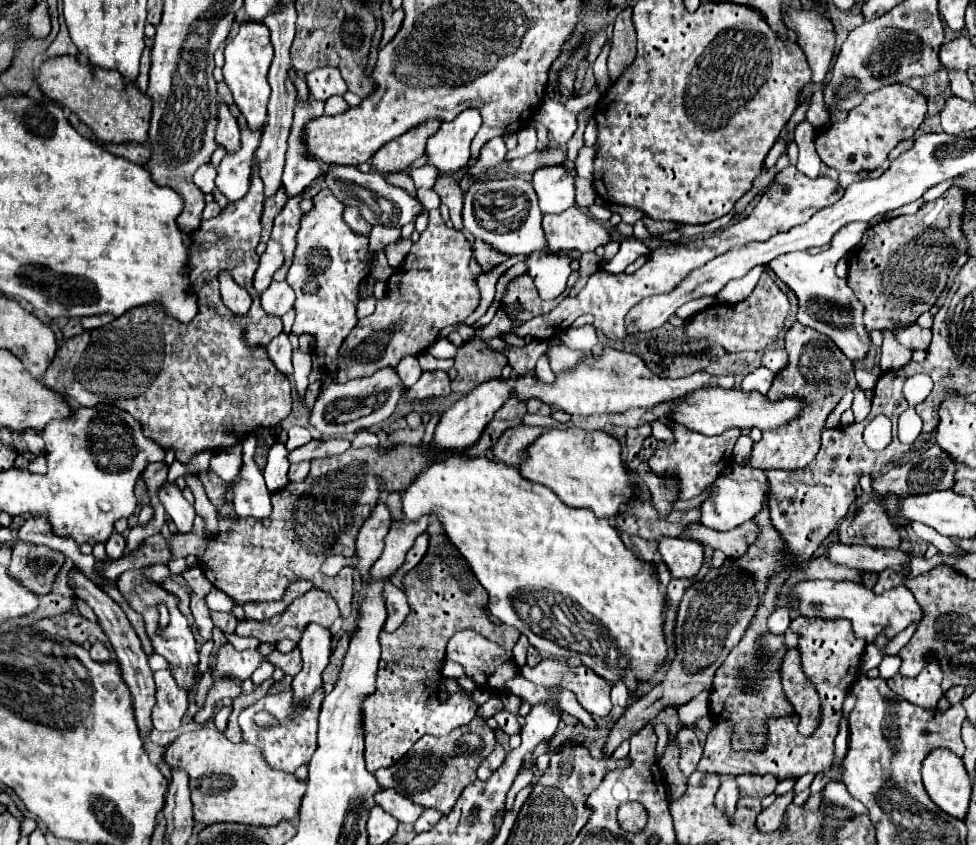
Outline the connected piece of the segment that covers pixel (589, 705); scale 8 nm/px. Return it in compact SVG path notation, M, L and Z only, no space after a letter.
M543 658L535 668L531 666L523 666L519 668L521 670L521 676L525 676L527 680L531 680L533 684L541 684L545 688L551 688L551 686L561 686L561 688L567 688L571 692L575 692L579 704L591 714L591 716L601 716L605 718L609 712L611 712L611 700L609 700L609 692L611 692L611 686L607 680L599 678L597 674L593 674L591 668L585 668L583 664L569 664L567 660L559 660L559 658Z

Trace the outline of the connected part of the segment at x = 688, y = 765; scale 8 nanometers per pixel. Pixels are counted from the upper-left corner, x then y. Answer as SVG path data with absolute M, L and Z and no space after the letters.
M681 728L677 734L677 744L681 750L679 752L679 770L683 772L683 776L689 776L695 770L701 754L703 754L703 748L701 748L693 728Z

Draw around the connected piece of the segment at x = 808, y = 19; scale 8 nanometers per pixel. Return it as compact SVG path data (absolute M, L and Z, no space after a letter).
M783 6L783 24L795 32L795 42L805 52L811 68L811 84L823 84L835 52L835 26L829 18Z

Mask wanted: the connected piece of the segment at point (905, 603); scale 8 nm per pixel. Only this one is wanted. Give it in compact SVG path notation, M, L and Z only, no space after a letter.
M807 580L791 588L791 594L797 602L801 616L813 618L821 616L827 620L849 620L857 638L863 638L867 644L873 644L879 634L885 634L893 640L911 624L919 624L923 618L921 606L915 602L913 594L905 586L895 586L883 594L875 594L863 584L855 582L837 582L837 580Z

